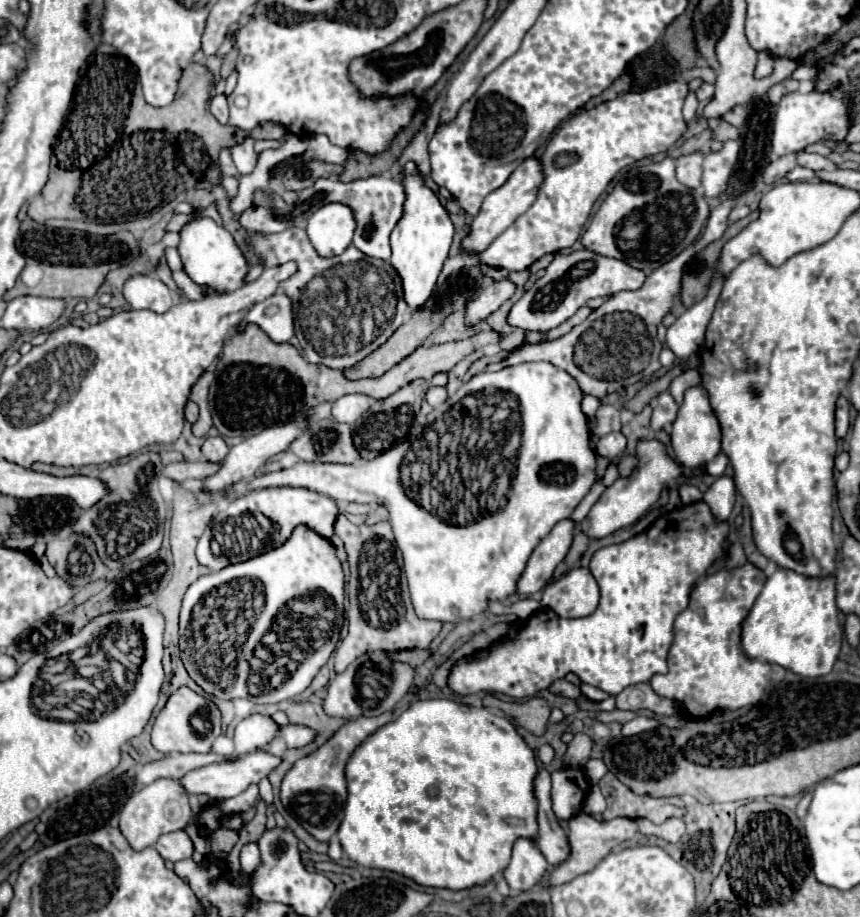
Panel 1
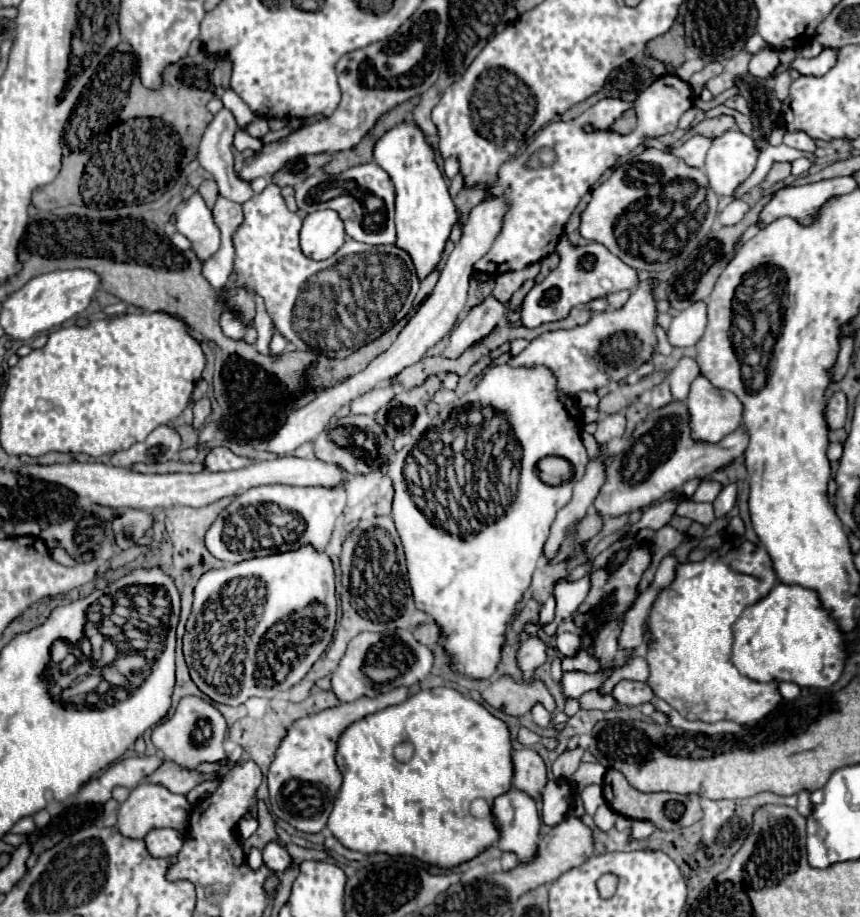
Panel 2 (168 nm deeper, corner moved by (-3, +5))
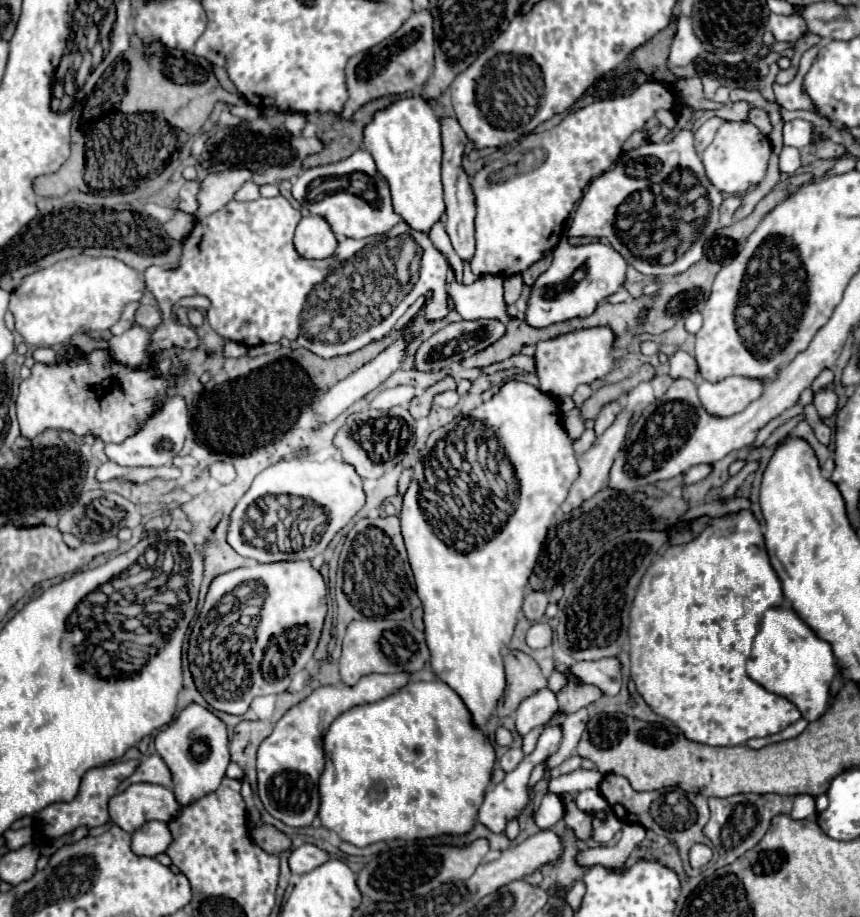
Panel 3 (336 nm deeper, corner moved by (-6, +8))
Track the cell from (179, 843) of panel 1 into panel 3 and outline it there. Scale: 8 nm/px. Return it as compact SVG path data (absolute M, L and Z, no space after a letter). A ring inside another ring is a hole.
M146 822L140 830L132 834L132 850L138 856L158 856L172 844L172 832L166 822Z

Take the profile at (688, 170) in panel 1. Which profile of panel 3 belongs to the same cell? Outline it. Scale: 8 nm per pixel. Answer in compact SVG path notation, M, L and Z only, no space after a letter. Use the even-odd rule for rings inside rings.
M710 118L710 120L706 120L706 122L694 132L694 146L696 146L696 152L698 152L698 154L702 154L702 152L710 146L710 142L714 140L716 130L720 128L720 124L722 124L720 118Z

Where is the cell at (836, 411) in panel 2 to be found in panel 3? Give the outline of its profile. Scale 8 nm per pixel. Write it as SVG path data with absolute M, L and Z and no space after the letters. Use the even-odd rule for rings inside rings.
M830 388L820 390L820 392L814 396L814 406L816 406L818 416L820 416L822 420L834 416L836 410L838 410L838 396L836 396L836 392L830 390Z

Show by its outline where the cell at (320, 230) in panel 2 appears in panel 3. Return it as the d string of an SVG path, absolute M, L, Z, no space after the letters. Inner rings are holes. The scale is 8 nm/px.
M304 216L296 228L294 246L304 258L324 260L334 254L338 240L324 216Z

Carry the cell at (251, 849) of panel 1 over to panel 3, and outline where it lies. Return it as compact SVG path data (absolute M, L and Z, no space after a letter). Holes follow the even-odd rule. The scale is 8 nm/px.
M302 844L300 848L296 848L296 850L290 852L288 866L290 866L290 870L294 874L306 874L306 872L314 870L316 866L324 864L328 858L330 856L324 850L320 850L318 846L314 846L314 844Z

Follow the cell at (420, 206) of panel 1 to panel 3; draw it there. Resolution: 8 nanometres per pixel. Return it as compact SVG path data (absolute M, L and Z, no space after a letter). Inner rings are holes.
M414 96L398 100L390 108L376 112L374 120L364 128L364 148L372 154L378 172L388 180L396 214L412 230L428 234L446 210L440 180L442 138L434 108Z

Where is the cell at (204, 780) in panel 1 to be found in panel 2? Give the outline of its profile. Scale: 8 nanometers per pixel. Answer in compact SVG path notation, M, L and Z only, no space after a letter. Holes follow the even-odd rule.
M163 761L157 771L153 771L149 777L145 777L147 783L157 783L163 785L165 789L173 791L173 793L181 793L187 795L197 783L201 783L203 779L211 779L215 775L219 775L223 763L219 765L203 765L199 769L193 771L185 771L179 765L173 765L173 761Z

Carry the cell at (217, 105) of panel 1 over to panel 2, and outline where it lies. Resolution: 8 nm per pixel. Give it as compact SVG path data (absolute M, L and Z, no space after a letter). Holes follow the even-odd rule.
M221 109L215 119L207 125L203 139L199 143L197 159L201 167L205 167L219 185L219 195L227 197L235 203L245 203L251 199L251 185L237 181L233 169L233 133L237 129L237 121L229 109Z

